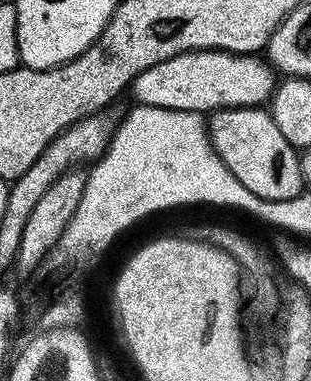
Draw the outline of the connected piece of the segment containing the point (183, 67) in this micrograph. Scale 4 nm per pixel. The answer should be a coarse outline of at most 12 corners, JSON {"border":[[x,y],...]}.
{"border":[[189,50],[141,72],[141,105],[202,115],[261,107],[254,54]]}

